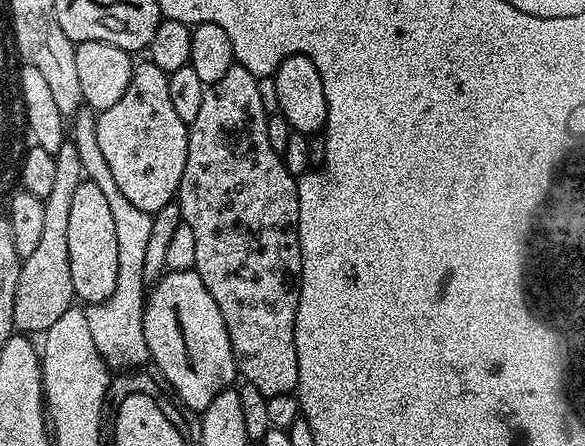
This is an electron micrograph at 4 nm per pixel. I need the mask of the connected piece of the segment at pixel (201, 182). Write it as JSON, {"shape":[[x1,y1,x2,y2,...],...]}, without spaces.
{"shape":[[234,62,231,70,219,78,219,82,208,85,203,94,203,103,199,105,199,114,195,122,189,125,189,141,187,142,187,166,183,166,183,178,179,182,176,202,181,211,181,223,191,226,191,235,195,238,195,270,199,278,203,278,203,286,215,298,215,306,219,306,219,314,223,314,223,326,227,326,227,338,231,338,231,350,235,354,235,362,240,379,244,383,255,386,266,398,273,395,296,393,299,378,299,362,295,354,295,310,299,310,299,286,301,285,301,247,299,246,299,194,296,179,285,165,282,153,271,148,267,138,268,115,265,100,261,97,258,77,252,76,245,67]]}

